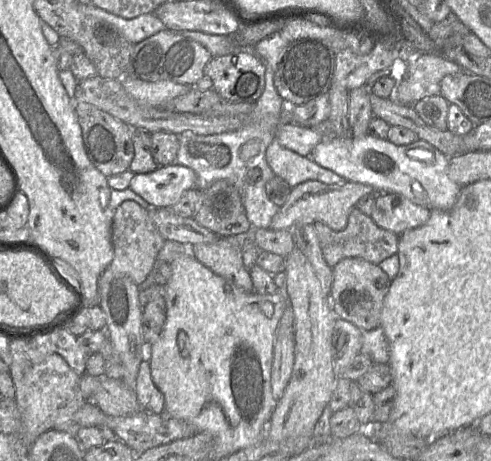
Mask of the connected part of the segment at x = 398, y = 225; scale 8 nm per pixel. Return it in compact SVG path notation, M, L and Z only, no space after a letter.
M378 194L371 219L396 235L425 224L430 210L399 194Z

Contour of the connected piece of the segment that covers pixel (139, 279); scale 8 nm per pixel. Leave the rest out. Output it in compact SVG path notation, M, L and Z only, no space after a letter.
M133 200L124 201L116 208L112 219L111 240L114 257L103 275L128 277L136 285L140 285L146 280L165 243L150 219L149 211Z

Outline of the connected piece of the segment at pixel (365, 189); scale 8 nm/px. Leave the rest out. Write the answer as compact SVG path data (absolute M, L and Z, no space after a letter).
M309 180L293 187L286 202L272 218L270 229L289 230L298 223L313 224L320 221L334 231L343 230L348 222L350 211L364 195L375 192L374 188L362 183L346 181L344 184L327 185Z

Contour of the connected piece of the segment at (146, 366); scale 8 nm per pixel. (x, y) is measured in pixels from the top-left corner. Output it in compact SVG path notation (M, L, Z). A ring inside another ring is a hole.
M146 358L139 366L134 392L144 411L155 415L165 415L164 396L152 381L150 363Z

